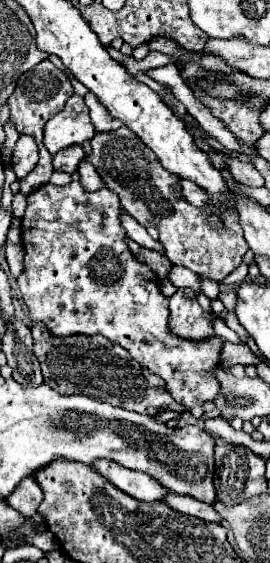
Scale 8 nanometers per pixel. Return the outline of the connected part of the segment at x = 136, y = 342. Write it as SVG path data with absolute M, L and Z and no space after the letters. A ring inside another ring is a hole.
M78 180L66 186L44 184L28 196L26 214L22 216L22 246L24 270L16 278L22 300L28 306L30 320L46 324L52 336L74 334L102 334L114 344L120 344L146 370L154 372L166 382L172 398L190 412L194 406L216 402L220 382L212 370L220 366L224 338L210 336L210 340L182 340L170 330L168 298L160 292L156 274L134 258L124 242L124 228L120 224L120 200L106 186L96 192L84 192Z

